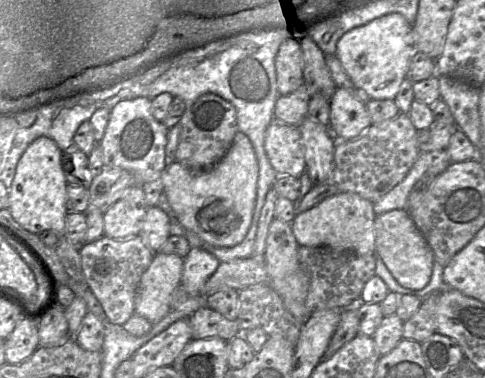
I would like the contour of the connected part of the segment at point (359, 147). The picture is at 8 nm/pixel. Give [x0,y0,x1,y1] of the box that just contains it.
[296,112,420,213]

